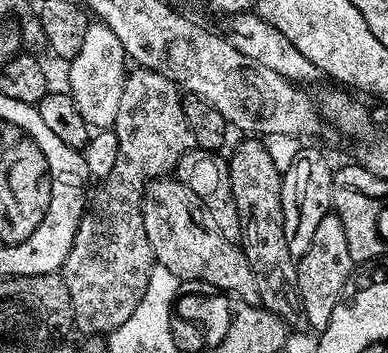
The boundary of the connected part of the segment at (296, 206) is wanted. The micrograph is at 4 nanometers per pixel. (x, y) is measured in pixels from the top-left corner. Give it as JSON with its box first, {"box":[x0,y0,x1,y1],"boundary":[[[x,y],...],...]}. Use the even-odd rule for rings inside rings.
{"box":[282,147,334,258],"boundary":[[[298,147],[295,162],[282,175],[282,206],[283,206],[283,229],[287,236],[288,249],[291,250],[293,257],[300,258],[307,254],[311,246],[311,238],[315,238],[315,230],[319,222],[323,222],[325,215],[333,207],[333,174],[334,165],[329,165],[329,160],[317,148]]]}

